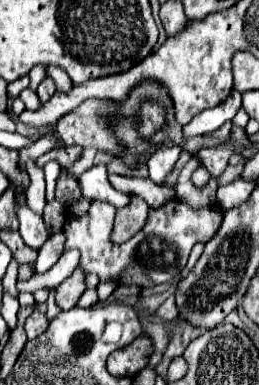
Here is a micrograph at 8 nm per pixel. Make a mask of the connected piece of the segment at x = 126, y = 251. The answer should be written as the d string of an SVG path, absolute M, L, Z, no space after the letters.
M172 199L166 205L158 207L158 209L148 209L148 221L146 227L142 227L142 231L138 231L132 239L128 239L126 243L118 245L110 241L110 233L112 233L112 223L114 223L114 205L106 203L106 201L92 201L88 213L84 213L82 217L74 215L74 213L66 213L66 221L64 221L64 235L68 237L64 243L64 249L78 249L80 251L80 267L88 273L96 273L100 277L100 281L118 281L124 283L126 277L126 285L138 285L138 287L154 287L160 283L170 281L172 277L176 277L180 273L180 269L184 269L190 249L196 241L208 241L214 231L220 227L222 223L222 211L216 209L212 211L212 207L200 207L200 209L192 209L186 203Z

